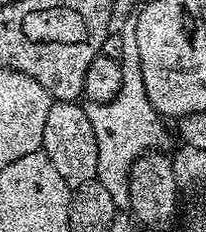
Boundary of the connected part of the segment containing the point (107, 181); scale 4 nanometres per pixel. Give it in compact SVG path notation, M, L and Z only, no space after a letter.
M128 17L122 23L120 34L124 41L124 57L120 60L124 82L120 85L120 93L107 103L85 104L88 121L92 121L92 133L96 133L96 149L98 150L98 182L112 193L118 209L129 208L130 205L130 167L140 156L161 148L166 139L166 131L162 128L163 116L148 101L148 89L144 89L144 73L140 65L140 44L136 38L136 18Z

